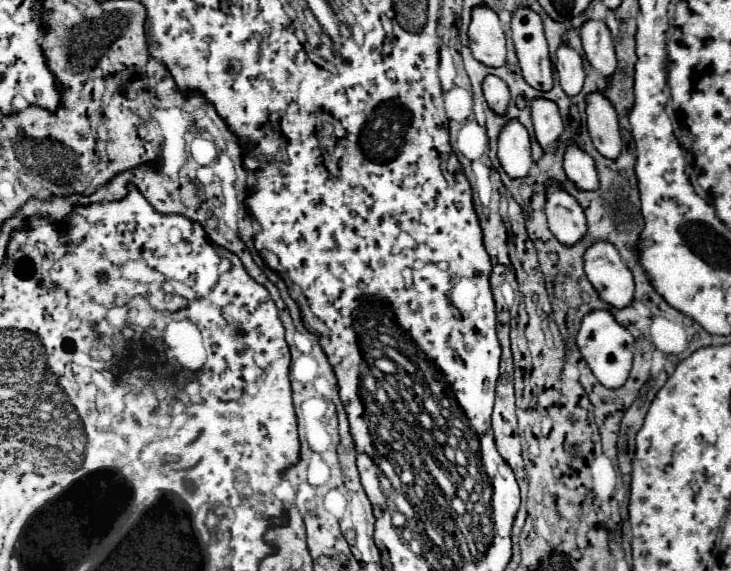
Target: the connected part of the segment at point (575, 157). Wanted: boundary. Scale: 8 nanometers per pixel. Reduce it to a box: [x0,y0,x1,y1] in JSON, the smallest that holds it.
[563,144,599,190]

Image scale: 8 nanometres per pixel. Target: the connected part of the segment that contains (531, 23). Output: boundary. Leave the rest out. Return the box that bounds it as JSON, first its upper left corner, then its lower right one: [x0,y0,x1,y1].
[511,6,553,90]

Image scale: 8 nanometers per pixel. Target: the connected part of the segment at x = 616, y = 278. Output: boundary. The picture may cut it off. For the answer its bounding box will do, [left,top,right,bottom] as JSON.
[583,240,633,308]

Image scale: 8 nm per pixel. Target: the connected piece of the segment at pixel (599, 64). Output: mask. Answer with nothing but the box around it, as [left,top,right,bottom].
[581,20,617,78]

